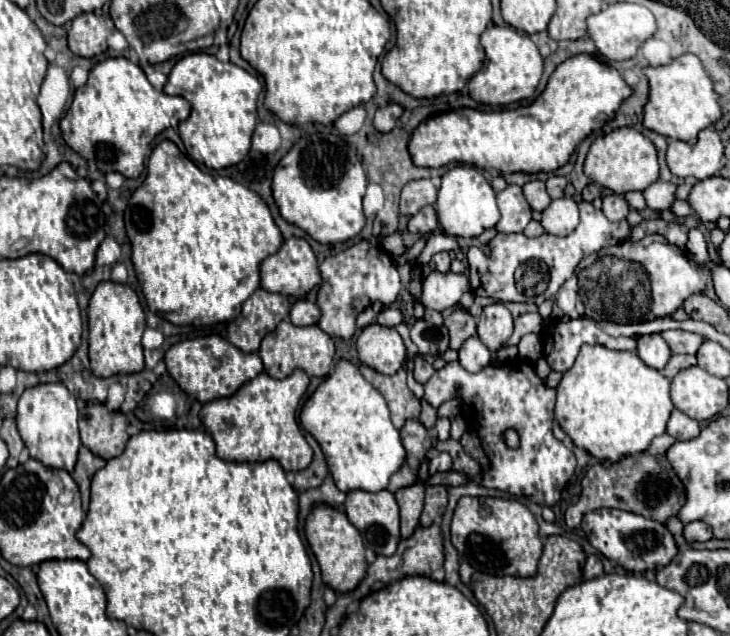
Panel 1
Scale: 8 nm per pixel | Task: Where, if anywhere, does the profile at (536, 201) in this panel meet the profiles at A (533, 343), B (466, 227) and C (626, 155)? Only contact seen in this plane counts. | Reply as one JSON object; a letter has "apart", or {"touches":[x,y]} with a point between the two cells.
{"A":"apart","B":"apart","C":"apart"}

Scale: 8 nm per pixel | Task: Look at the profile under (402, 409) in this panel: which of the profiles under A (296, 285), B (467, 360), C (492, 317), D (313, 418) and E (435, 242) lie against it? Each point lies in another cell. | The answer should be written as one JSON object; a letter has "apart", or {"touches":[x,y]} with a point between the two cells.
{"A":"apart","B":"apart","C":"apart","D":{"touches":[382,395]},"E":"apart"}

